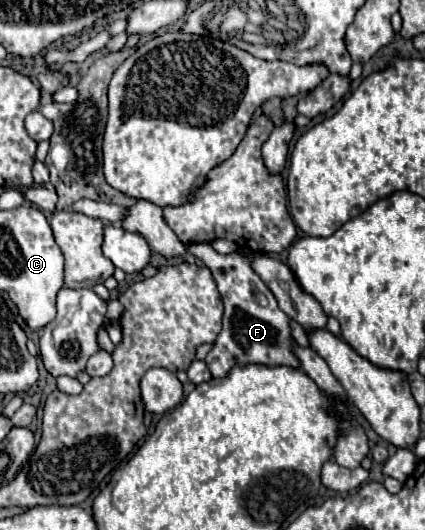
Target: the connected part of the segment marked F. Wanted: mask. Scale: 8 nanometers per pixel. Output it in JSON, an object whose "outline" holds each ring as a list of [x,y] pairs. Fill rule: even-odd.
{"outline":[[[188,244],[188,252],[192,256],[196,256],[198,260],[202,260],[208,270],[212,272],[214,280],[216,280],[216,288],[222,296],[224,302],[224,316],[222,316],[222,332],[216,338],[214,348],[208,352],[206,356],[206,364],[210,366],[210,372],[214,378],[222,378],[228,374],[230,366],[234,364],[248,364],[248,362],[256,362],[256,364],[264,364],[264,366],[294,366],[298,368],[298,360],[294,358],[292,350],[290,350],[290,342],[292,342],[292,334],[290,334],[290,318],[278,308],[274,294],[268,290],[268,286],[260,280],[260,276],[252,270],[250,260],[244,252],[232,252],[232,254],[218,254],[210,244]]]}

